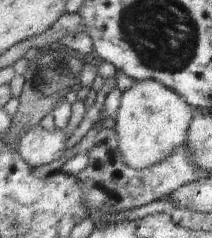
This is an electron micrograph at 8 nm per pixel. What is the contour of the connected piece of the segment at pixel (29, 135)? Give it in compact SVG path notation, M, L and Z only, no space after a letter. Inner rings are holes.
M40 124L32 126L18 138L17 152L30 168L38 168L62 158L67 138L64 129L51 131Z

